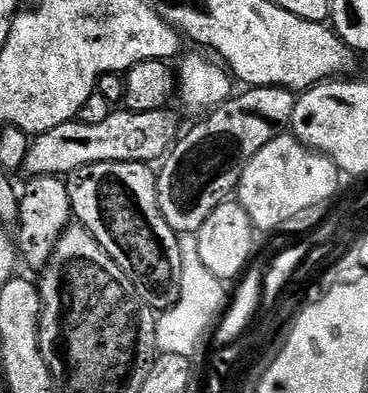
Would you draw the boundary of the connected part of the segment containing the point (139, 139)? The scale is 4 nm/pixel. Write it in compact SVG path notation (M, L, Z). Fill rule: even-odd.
M120 108L106 116L102 124L82 124L78 120L58 124L58 128L31 139L23 173L28 176L70 176L76 170L99 162L159 163L182 134L179 120L170 111L165 108L136 114L133 110Z

